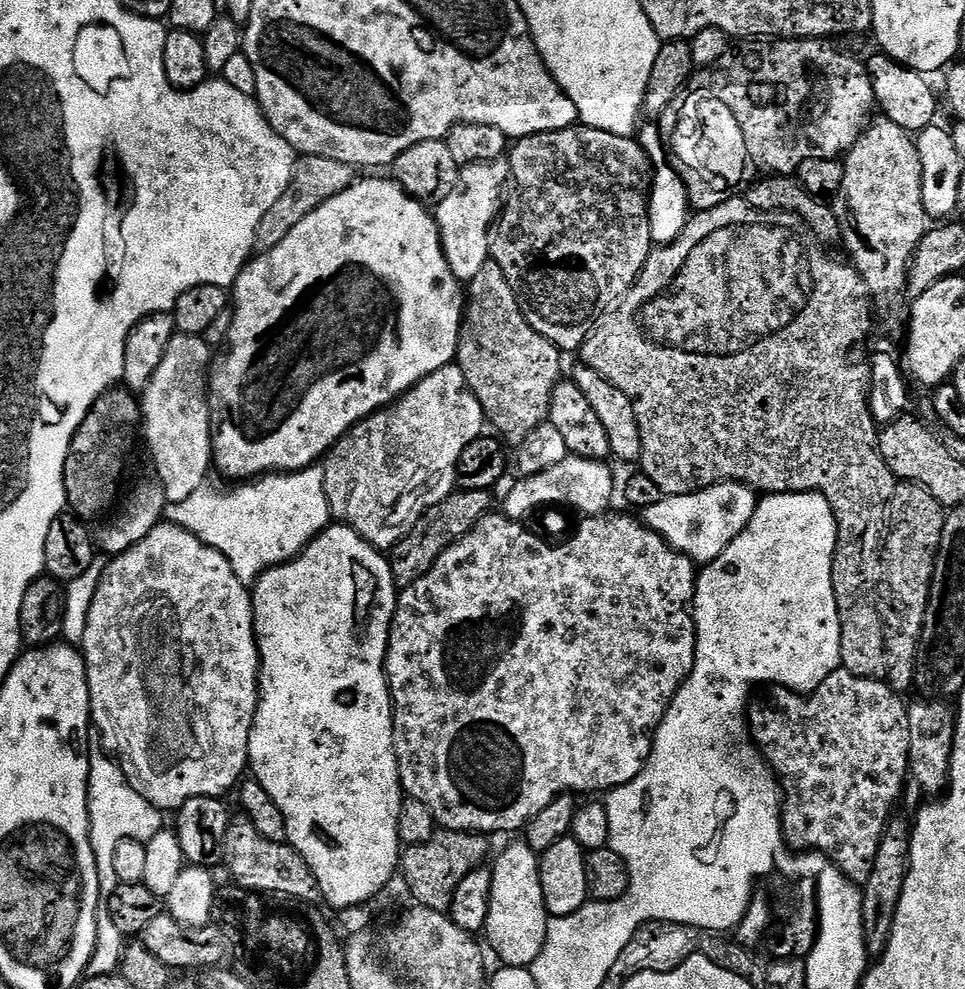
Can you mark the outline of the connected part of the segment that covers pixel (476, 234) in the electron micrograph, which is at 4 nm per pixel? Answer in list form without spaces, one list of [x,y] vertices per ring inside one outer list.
[[[507,159],[495,160],[494,162],[482,162],[481,164],[469,164],[461,167],[460,177],[454,186],[454,190],[450,190],[450,194],[446,194],[446,198],[438,205],[435,205],[434,215],[436,218],[436,228],[440,231],[440,245],[444,248],[444,257],[450,266],[450,270],[456,275],[457,280],[461,282],[470,282],[474,278],[474,274],[478,274],[478,270],[482,270],[482,266],[490,258],[492,250],[492,237],[494,235],[494,225],[497,223],[498,217],[502,211],[502,205],[506,200],[506,192],[504,196],[504,187],[509,187],[512,178],[512,167],[509,166]]]

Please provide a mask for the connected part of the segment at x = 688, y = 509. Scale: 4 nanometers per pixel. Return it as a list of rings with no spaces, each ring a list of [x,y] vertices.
[[[725,482],[704,488],[700,492],[691,492],[681,496],[664,496],[658,502],[654,502],[654,506],[643,509],[642,523],[650,530],[657,532],[675,552],[689,556],[693,564],[703,566],[712,564],[718,559],[722,550],[726,550],[726,546],[730,546],[730,542],[734,542],[734,538],[742,534],[742,530],[746,530],[750,518],[754,518],[757,503],[758,493],[755,487]]]

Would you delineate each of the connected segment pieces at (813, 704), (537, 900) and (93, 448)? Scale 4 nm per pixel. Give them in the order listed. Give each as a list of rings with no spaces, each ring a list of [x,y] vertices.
[[[837,670],[822,682],[814,691],[801,694],[792,691],[791,688],[779,686],[769,687],[760,697],[749,703],[746,709],[746,724],[750,729],[751,739],[755,747],[766,757],[773,773],[778,777],[782,789],[782,836],[793,849],[808,849],[823,853],[838,868],[842,874],[848,877],[853,884],[863,886],[870,878],[870,870],[874,870],[874,857],[878,854],[880,839],[884,833],[884,827],[894,815],[892,807],[896,799],[904,792],[904,783],[909,783],[908,755],[910,754],[910,722],[908,710],[903,700],[897,693],[888,687],[884,680],[867,680],[864,676],[855,676],[853,672]]]
[[[527,843],[512,844],[491,865],[492,889],[488,899],[488,917],[483,931],[488,932],[488,944],[496,951],[501,965],[528,968],[542,954],[546,942],[549,915],[542,898],[540,862],[537,853]]]
[[[123,386],[108,389],[94,402],[88,416],[78,426],[72,439],[70,454],[64,467],[67,507],[80,520],[91,522],[95,516],[108,512],[120,492],[120,479],[132,452],[132,443],[142,428],[142,404],[137,393]]]

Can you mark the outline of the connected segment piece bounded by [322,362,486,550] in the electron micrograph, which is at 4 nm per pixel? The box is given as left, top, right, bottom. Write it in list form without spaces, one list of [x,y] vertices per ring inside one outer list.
[[[453,362],[430,374],[392,401],[387,408],[372,413],[355,424],[322,460],[329,513],[339,523],[354,529],[367,544],[391,550],[407,534],[409,526],[438,502],[452,495],[457,487],[456,467],[462,450],[482,436],[486,421],[478,398],[468,389],[459,364]]]

